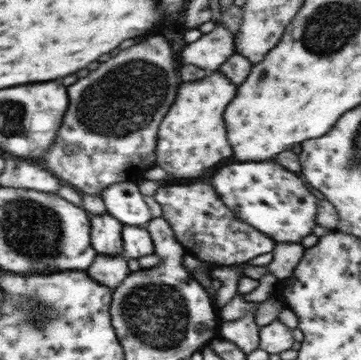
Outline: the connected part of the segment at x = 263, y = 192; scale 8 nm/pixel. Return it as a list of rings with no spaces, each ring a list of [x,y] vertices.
[[[244,162],[228,164],[220,168],[209,182],[217,190],[218,197],[233,210],[234,216],[252,225],[258,232],[278,243],[298,243],[305,236],[313,235],[312,228],[317,224],[317,199],[310,193],[298,174],[285,170],[280,164],[270,162]]]

